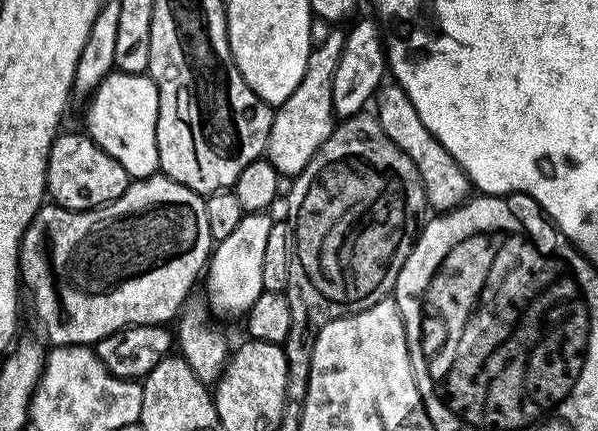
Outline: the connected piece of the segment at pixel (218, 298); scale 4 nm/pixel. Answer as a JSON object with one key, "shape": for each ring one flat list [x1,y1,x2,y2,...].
{"shape":[[267,212,245,213,242,223,238,223,237,229,227,239,215,242,206,266,206,281,208,277,207,304,217,318,232,317,235,313,247,314,254,299,264,292,262,258,266,256,266,238,274,224,273,218,268,216]]}

